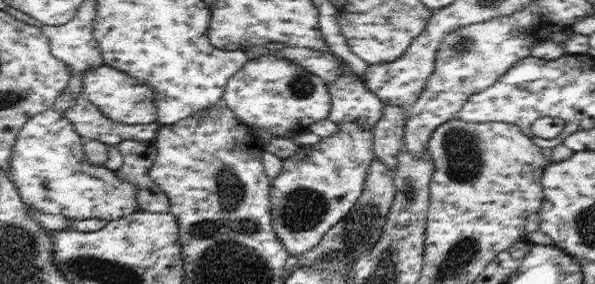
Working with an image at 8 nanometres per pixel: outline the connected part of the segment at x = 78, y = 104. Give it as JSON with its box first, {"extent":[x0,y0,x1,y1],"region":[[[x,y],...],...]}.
{"extent":[62,93,161,146],"region":[[[84,93],[76,98],[74,107],[62,111],[63,116],[72,122],[81,137],[94,139],[117,146],[121,141],[150,141],[156,139],[161,123],[156,120],[149,124],[126,125],[108,119],[99,109],[86,100]]]}

